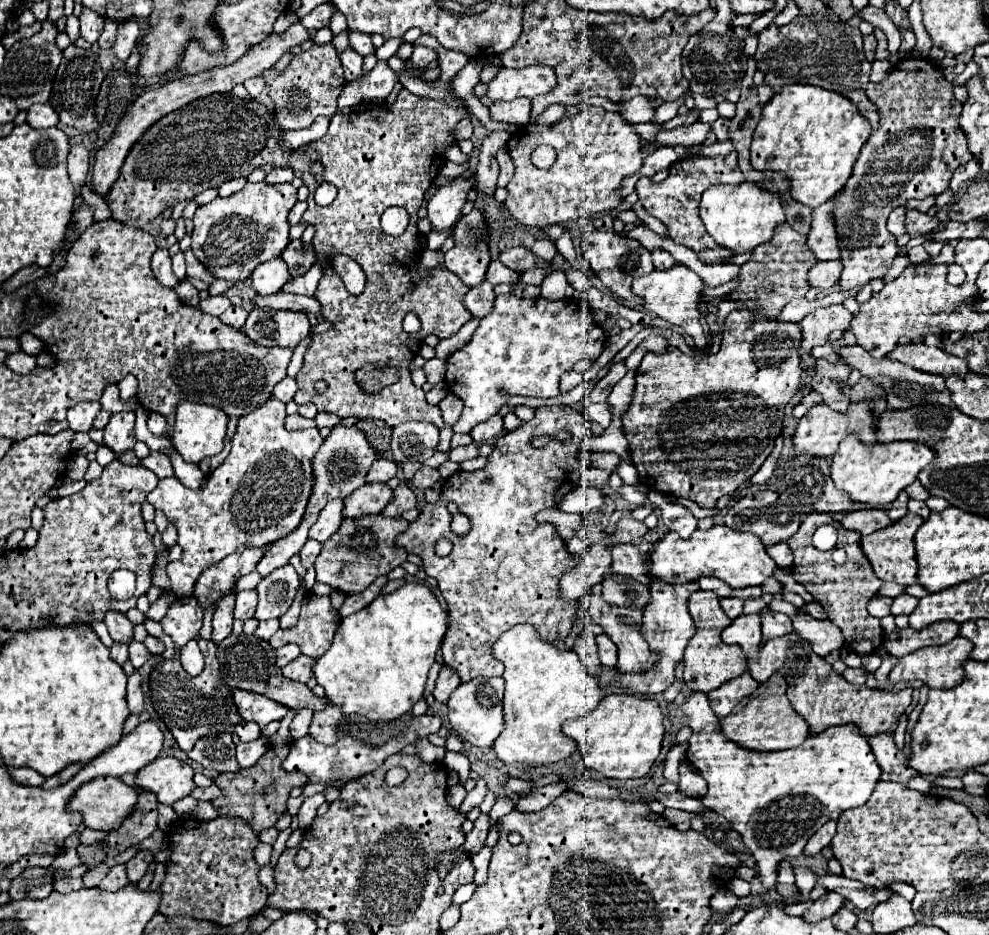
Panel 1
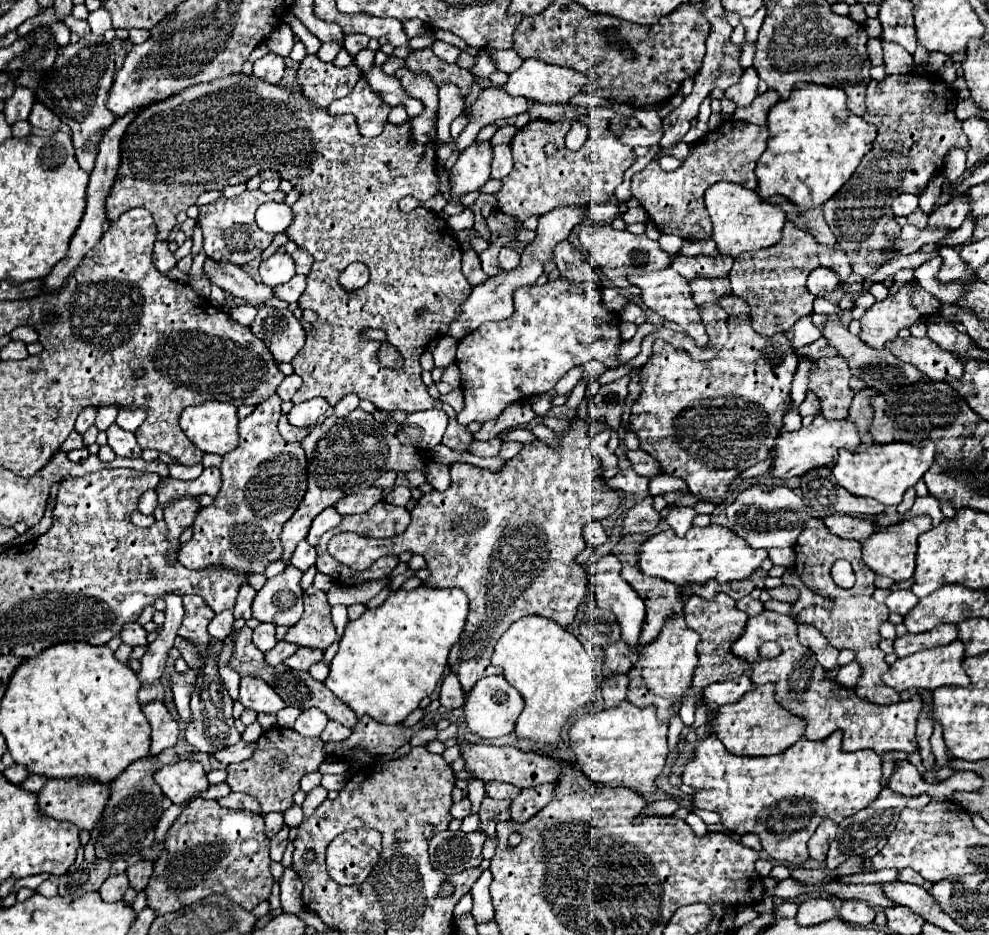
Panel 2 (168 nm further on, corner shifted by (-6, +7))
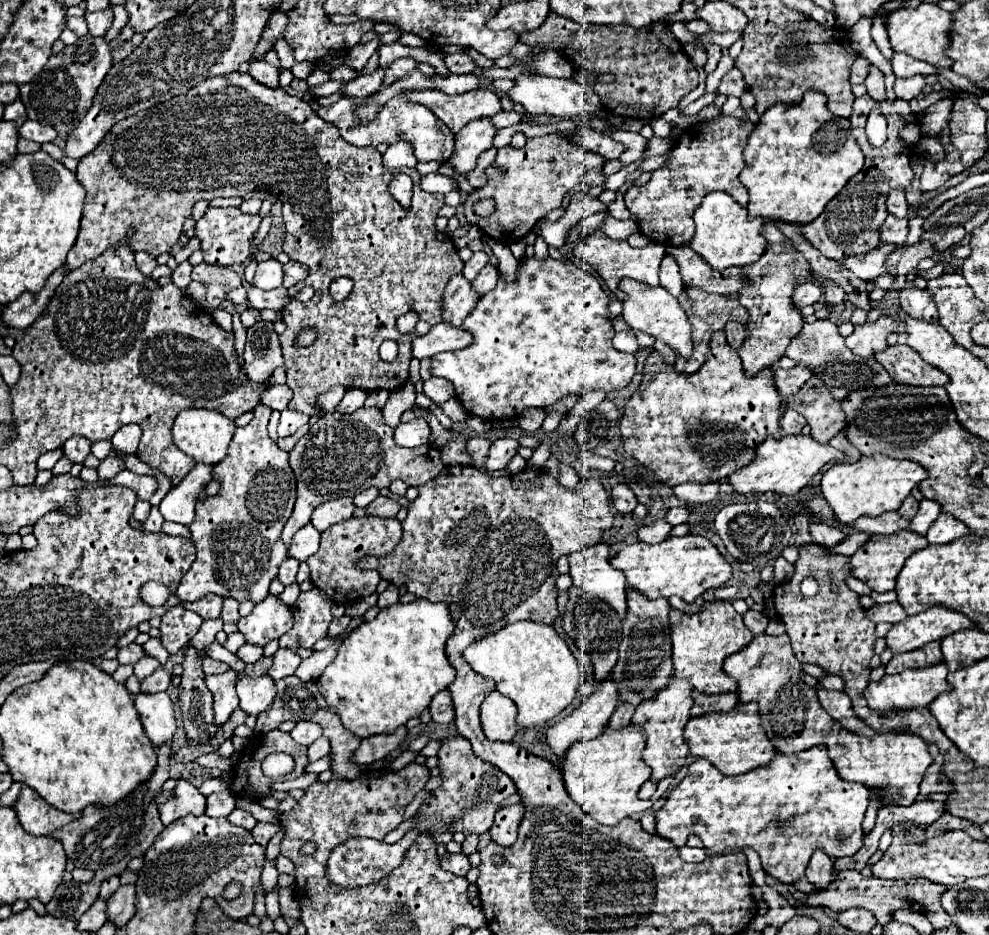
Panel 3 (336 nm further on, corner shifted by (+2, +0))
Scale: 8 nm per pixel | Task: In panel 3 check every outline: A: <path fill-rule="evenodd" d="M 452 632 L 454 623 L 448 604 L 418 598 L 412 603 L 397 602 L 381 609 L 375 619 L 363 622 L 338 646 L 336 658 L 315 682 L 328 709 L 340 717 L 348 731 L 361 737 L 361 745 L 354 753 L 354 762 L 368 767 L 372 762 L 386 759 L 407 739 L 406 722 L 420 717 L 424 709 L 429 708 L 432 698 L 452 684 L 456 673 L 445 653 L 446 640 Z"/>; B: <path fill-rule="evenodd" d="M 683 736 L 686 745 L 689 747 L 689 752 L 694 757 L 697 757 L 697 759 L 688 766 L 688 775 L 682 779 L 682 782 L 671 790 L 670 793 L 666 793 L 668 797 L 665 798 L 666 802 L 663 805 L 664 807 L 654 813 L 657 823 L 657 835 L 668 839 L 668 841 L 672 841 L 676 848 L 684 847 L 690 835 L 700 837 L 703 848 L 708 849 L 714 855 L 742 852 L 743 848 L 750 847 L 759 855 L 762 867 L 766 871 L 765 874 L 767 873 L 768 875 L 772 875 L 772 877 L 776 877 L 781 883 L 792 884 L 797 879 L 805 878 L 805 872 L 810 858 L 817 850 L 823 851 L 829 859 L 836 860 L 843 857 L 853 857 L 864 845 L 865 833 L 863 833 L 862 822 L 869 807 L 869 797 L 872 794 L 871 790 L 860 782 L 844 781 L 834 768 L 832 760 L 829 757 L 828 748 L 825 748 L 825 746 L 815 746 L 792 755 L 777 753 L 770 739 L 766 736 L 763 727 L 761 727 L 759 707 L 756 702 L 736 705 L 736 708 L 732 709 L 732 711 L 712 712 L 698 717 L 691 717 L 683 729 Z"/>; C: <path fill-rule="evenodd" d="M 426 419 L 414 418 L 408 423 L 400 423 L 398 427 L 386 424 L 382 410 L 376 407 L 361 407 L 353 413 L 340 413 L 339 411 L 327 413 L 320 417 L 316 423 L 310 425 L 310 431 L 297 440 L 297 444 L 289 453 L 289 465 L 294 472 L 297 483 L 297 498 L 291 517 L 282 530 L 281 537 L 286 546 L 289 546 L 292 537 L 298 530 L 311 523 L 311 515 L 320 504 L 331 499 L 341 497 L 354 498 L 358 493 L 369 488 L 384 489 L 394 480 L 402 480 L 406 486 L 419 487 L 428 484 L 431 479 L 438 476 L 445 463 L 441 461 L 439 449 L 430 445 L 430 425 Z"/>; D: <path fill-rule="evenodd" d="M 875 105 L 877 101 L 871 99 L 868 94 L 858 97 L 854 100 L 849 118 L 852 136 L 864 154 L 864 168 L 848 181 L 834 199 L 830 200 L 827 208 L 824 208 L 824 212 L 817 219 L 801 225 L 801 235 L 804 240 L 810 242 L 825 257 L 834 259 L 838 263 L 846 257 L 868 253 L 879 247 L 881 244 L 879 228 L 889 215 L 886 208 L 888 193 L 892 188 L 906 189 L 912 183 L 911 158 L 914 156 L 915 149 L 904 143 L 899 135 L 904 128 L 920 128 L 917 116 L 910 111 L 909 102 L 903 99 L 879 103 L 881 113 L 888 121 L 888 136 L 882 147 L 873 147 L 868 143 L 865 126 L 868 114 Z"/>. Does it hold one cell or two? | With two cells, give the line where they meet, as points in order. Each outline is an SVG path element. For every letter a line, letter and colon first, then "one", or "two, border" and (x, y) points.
A: two, border (405, 726), (401, 725), (394, 732), (388, 734), (373, 734), (361, 739)
B: two, border (777, 753), (766, 764), (731, 776), (724, 775), (707, 759), (697, 758)
C: two, border (395, 428), (393, 439), (401, 446), (430, 446)
D: one

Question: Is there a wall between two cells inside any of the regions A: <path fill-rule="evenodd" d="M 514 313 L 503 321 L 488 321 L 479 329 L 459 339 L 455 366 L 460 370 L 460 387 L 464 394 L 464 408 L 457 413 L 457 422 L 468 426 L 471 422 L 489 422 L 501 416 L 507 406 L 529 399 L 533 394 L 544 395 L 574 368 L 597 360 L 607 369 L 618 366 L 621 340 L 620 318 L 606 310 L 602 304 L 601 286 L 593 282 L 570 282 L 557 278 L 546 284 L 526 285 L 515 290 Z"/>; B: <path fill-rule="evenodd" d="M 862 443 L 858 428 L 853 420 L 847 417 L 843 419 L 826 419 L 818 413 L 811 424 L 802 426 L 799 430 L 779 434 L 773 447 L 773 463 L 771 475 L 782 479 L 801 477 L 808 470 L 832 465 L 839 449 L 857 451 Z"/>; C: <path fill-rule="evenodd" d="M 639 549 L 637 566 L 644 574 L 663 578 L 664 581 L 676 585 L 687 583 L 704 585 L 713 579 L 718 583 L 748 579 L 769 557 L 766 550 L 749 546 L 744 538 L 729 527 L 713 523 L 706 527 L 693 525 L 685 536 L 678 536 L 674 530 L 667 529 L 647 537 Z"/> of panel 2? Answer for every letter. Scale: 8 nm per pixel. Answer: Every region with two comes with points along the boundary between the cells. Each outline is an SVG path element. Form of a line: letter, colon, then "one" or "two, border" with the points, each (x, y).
A: one
B: one
C: one

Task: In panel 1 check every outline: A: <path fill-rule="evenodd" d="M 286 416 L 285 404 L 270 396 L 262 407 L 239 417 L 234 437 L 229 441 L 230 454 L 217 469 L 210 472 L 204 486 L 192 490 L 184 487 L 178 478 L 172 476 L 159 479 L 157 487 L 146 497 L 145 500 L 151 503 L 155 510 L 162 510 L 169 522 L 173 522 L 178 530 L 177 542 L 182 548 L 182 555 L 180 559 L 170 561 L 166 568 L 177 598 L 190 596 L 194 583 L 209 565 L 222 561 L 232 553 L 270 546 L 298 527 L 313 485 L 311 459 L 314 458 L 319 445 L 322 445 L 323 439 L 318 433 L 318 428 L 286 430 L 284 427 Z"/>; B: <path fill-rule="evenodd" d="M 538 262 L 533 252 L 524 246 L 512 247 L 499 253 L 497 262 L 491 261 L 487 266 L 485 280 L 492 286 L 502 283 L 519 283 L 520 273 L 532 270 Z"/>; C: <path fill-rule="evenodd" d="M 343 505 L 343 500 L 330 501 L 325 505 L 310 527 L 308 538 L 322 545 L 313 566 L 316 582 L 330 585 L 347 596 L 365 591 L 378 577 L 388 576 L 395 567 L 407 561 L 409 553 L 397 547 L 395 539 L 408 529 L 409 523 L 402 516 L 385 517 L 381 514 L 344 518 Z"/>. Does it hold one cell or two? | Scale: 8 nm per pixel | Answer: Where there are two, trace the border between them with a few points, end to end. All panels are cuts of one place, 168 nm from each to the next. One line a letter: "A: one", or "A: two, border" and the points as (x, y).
A: one
B: two, border (498, 262), (502, 262), (508, 268), (512, 268), (519, 273)
C: two, border (345, 518), (333, 534), (327, 540), (320, 543)

